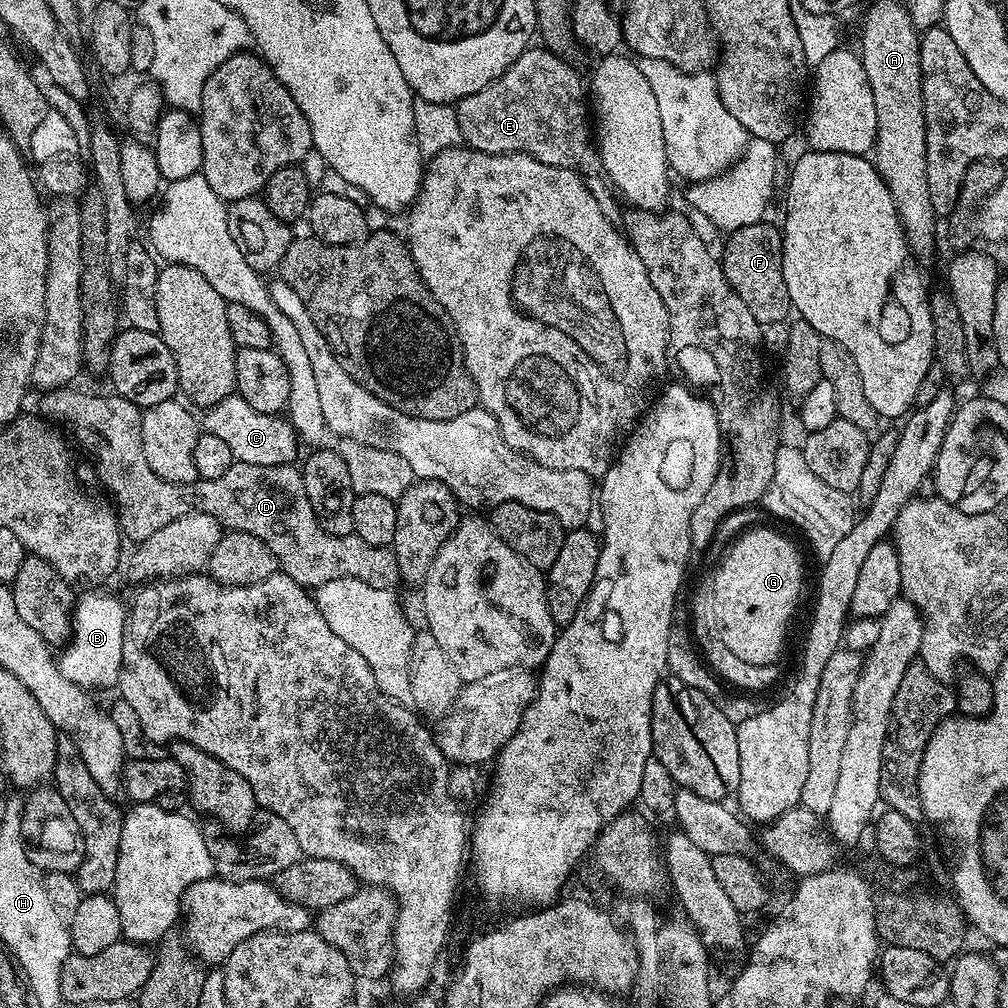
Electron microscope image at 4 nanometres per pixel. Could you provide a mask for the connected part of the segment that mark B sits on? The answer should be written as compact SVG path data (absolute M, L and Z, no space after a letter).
M88 592L75 601L71 639L64 653L59 653L60 672L79 688L97 690L117 683L122 666L122 638L124 637L125 605L120 605L108 592Z

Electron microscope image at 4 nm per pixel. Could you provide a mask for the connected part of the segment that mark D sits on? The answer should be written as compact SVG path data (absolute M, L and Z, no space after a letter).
M69 386L66 388L55 388L52 392L45 392L39 398L40 409L38 409L41 417L47 418L49 421L56 422L56 419L69 420L72 423L72 432L76 435L76 440L85 448L86 451L92 452L92 460L96 463L96 476L104 483L106 491L112 495L111 503L114 505L116 515L120 522L121 533L125 537L128 536L132 542L139 542L150 538L150 534L154 534L154 530L162 530L162 526L166 526L170 522L174 522L174 518L178 518L185 512L205 512L214 517L217 522L225 529L234 532L245 532L246 534L254 534L254 538L262 538L262 542L266 542L266 546L270 546L270 550L274 554L279 571L286 573L290 578L294 578L294 582L298 582L303 588L315 590L322 587L326 582L334 582L338 578L358 578L358 582L366 582L366 586L378 586L379 588L395 589L401 583L400 571L398 570L398 562L393 554L391 547L379 548L378 546L370 546L370 542L362 542L362 538L358 538L355 534L350 536L331 536L326 534L326 530L322 530L320 525L316 523L316 515L310 506L310 498L306 498L306 490L304 489L304 478L299 467L292 464L279 464L278 466L254 466L253 464L241 464L234 462L230 466L230 470L226 470L226 474L221 474L219 478L213 480L196 479L192 484L175 484L174 482L166 482L166 478L158 478L158 474L154 474L154 470L150 470L150 465L146 463L146 454L142 454L142 418L144 413L142 409L134 402L130 402L126 398L115 394L109 396L87 396L84 392L75 392L75 387Z

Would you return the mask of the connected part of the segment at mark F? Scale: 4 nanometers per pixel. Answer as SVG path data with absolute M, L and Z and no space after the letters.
M761 222L750 226L742 226L737 232L731 233L727 237L728 241L724 244L724 256L722 252L726 282L730 282L734 294L738 294L738 298L742 298L742 302L746 302L746 310L750 310L750 314L754 314L754 318L762 326L780 324L784 319L787 321L789 319L788 312L791 313L793 311L790 294L786 290L786 278L782 278L782 246L784 245L784 237L777 225L775 228L774 225L768 223Z

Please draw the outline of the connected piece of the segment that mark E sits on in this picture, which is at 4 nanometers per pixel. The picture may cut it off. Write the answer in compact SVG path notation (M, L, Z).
M543 46L528 47L494 82L478 90L478 94L470 94L457 100L454 107L460 127L460 139L475 152L524 152L543 160L549 166L571 169L575 169L576 163L588 152L590 104L586 99L585 81L580 81L579 74L564 58Z

